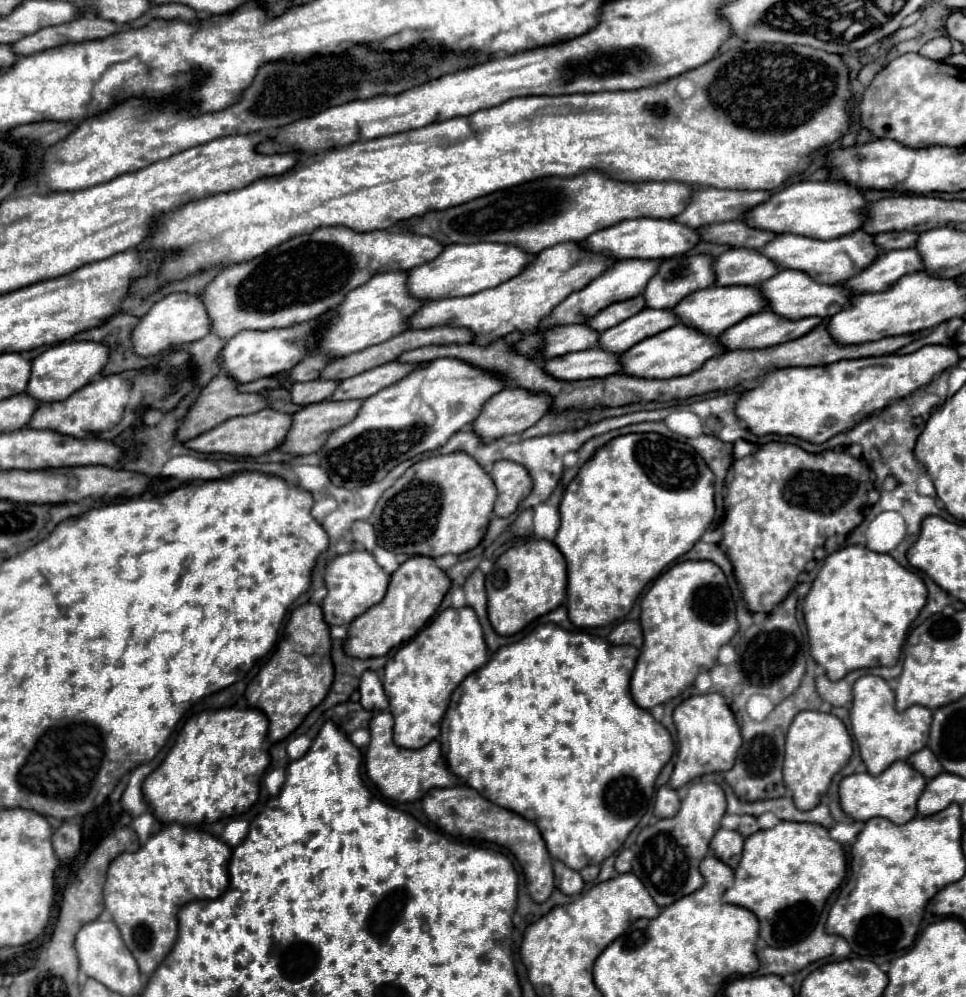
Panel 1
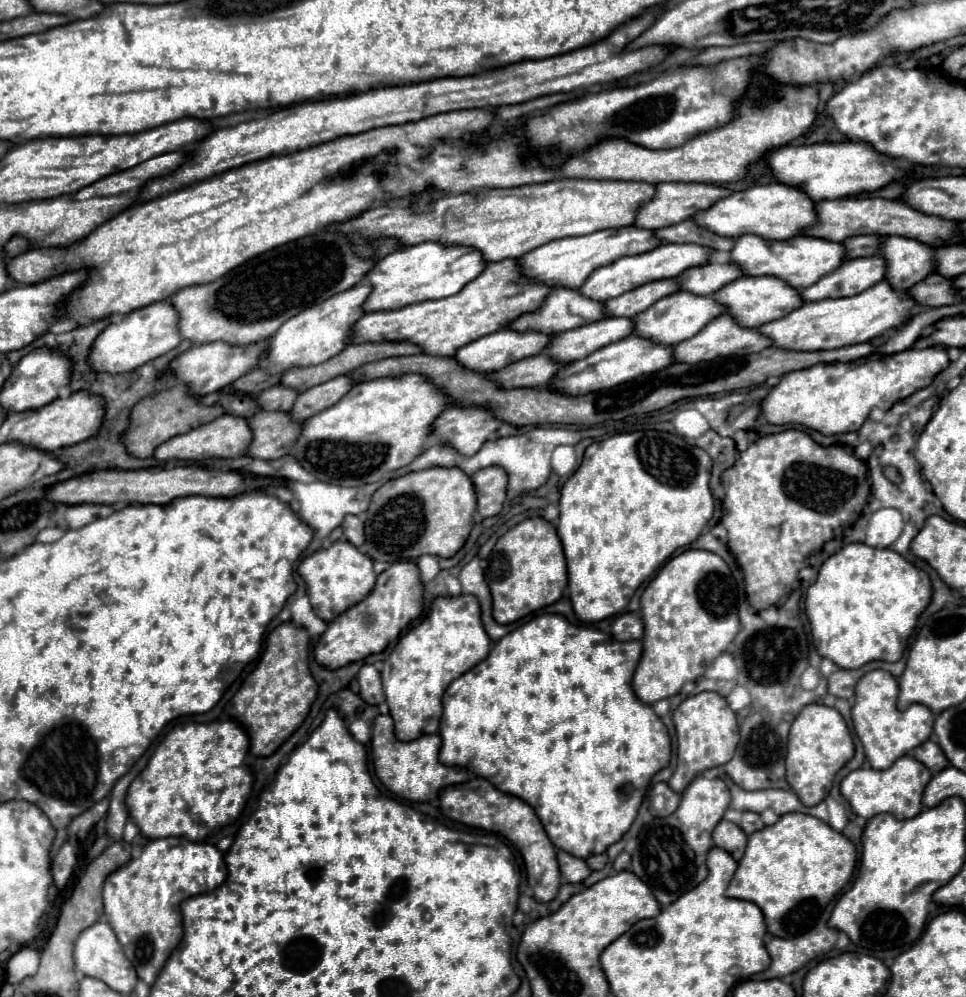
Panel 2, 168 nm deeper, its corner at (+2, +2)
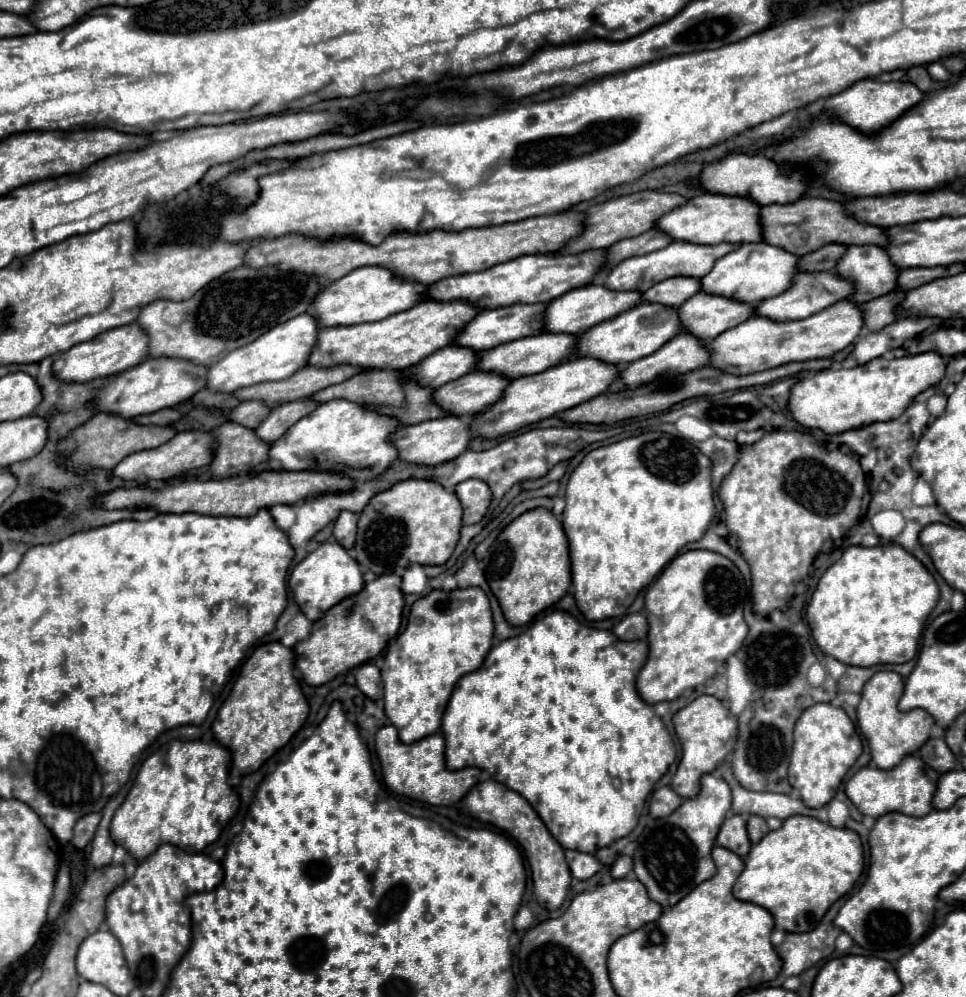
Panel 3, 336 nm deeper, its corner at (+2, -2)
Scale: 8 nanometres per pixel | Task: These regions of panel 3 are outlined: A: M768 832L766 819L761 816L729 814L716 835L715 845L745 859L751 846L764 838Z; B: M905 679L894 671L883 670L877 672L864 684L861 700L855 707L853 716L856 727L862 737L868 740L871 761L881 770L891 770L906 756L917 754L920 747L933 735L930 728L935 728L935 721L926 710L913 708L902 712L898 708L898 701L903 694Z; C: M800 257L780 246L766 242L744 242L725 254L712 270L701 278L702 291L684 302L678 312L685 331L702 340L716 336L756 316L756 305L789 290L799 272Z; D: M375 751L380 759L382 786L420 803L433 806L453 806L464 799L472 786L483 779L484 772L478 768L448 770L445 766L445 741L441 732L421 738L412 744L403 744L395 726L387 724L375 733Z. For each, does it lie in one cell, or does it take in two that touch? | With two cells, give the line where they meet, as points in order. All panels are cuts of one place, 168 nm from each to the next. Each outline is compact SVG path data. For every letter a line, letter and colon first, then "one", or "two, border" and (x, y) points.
A: two, border (746, 816), (746, 832), (752, 845)
B: one
C: two, border (702, 291), (723, 294), (755, 305)
D: one

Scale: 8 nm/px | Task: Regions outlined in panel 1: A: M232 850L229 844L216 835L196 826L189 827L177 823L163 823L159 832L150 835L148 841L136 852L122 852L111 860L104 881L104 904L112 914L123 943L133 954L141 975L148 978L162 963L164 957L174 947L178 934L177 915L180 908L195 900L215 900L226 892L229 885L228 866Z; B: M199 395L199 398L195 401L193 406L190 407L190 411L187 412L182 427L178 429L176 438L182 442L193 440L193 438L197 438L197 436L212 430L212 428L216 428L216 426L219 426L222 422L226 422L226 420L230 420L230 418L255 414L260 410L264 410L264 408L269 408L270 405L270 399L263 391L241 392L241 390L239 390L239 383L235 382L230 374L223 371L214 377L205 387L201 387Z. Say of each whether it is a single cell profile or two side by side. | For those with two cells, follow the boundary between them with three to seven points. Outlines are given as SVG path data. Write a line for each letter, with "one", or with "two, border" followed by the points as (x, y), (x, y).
A: one
B: one

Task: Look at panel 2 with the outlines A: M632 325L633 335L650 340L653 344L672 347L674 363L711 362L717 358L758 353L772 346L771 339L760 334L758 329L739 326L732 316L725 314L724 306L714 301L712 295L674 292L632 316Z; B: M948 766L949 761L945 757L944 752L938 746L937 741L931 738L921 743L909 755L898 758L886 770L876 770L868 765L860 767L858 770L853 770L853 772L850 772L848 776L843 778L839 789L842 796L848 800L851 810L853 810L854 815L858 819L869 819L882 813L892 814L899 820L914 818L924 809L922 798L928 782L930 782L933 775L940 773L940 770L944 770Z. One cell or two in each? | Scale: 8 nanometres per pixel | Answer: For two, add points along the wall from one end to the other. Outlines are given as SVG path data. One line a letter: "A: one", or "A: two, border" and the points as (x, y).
A: two, border (724, 313), (720, 313), (710, 319), (696, 333), (676, 343), (673, 347)
B: two, border (910, 754), (922, 763), (933, 774)

